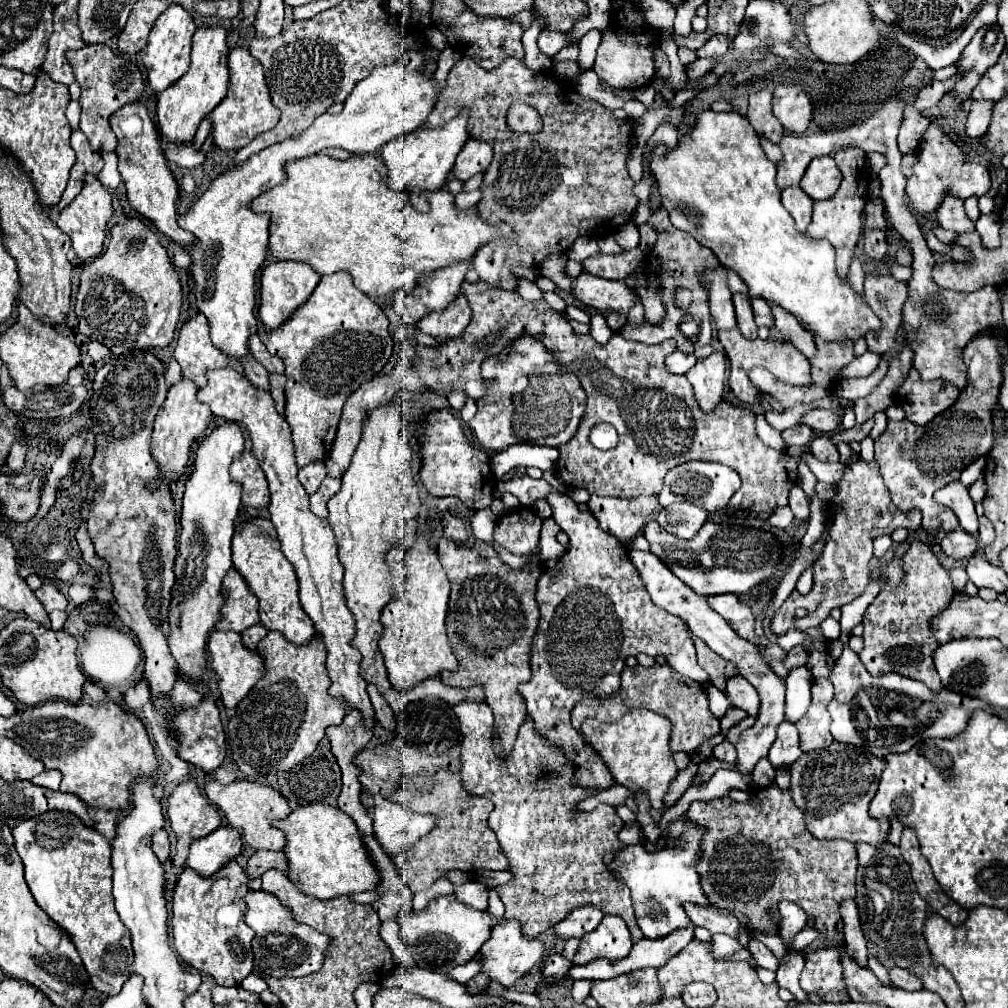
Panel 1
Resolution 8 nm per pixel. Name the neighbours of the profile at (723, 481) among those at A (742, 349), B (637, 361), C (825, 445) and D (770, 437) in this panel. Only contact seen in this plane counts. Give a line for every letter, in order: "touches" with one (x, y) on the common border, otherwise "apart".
A: apart
B: touches (707, 461)
C: apart
D: apart

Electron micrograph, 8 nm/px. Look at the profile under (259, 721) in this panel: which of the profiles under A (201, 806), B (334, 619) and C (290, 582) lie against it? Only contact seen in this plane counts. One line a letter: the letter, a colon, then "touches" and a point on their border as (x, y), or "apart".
A: apart
B: touches (328, 673)
C: touches (290, 640)

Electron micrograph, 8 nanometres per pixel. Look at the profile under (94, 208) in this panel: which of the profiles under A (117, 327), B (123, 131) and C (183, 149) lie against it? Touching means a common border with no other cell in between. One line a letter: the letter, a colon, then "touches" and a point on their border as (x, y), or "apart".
A: touches (103, 246)
B: apart
C: apart

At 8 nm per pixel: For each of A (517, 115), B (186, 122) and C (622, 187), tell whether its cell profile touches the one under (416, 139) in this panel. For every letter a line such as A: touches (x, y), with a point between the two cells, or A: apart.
A: apart
B: apart
C: touches (452, 118)

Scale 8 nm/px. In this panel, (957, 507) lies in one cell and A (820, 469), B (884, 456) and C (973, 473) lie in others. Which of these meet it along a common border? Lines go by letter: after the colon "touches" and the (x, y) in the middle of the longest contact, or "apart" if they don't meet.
A: apart
B: touches (945, 504)
C: touches (963, 484)

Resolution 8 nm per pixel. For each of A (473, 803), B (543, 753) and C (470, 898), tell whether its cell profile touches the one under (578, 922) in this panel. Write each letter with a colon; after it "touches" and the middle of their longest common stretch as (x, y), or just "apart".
A: apart
B: touches (581, 906)
C: apart

